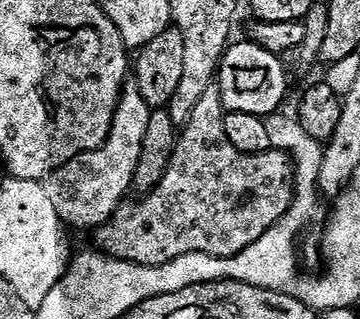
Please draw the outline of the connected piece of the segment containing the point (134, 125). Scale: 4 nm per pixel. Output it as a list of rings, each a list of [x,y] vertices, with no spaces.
[[[123,85],[106,142],[92,153],[80,153],[76,159],[52,171],[52,175],[42,182],[44,191],[48,191],[48,199],[52,199],[52,207],[56,207],[56,213],[65,226],[91,230],[101,228],[118,206],[127,200],[134,184],[136,163],[140,163],[140,147],[144,147],[144,135],[148,131],[151,112],[137,85]]]

